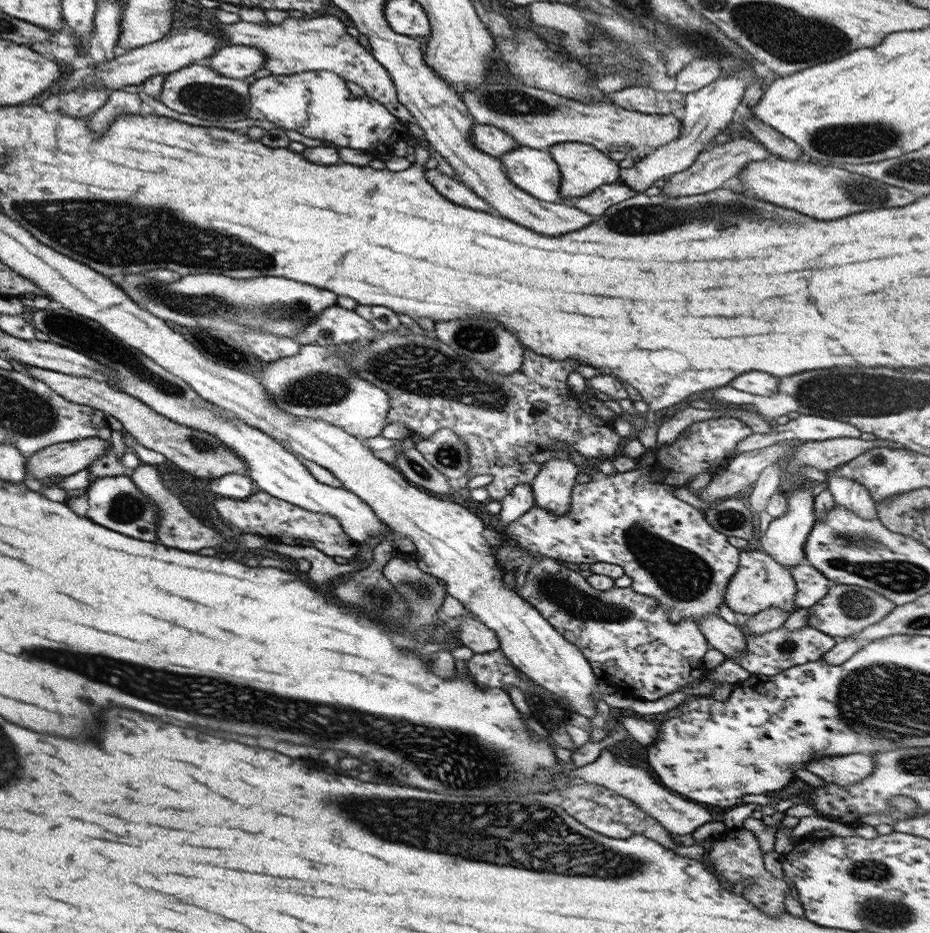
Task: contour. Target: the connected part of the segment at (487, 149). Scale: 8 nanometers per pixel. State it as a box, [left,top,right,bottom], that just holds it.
[471,124,519,157]

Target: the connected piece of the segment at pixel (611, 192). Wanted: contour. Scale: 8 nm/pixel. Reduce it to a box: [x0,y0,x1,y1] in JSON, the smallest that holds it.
[576,182,636,218]

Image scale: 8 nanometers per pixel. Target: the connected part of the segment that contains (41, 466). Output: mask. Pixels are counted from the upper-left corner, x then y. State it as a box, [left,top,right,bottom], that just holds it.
[24,438,111,481]

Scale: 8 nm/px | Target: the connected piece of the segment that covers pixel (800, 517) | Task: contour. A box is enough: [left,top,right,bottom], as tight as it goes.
[759,478,818,569]

